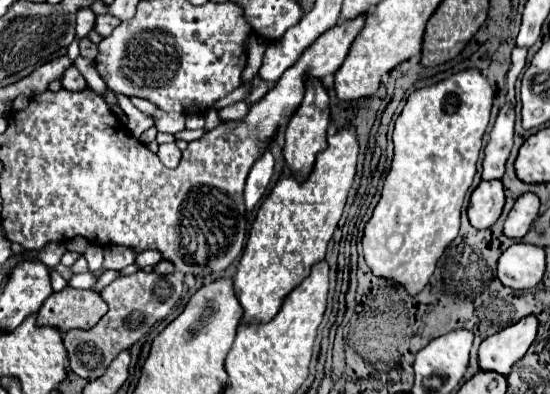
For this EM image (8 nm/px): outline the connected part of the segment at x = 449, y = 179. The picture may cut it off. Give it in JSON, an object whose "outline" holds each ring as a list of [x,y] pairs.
{"outline":[[[464,69],[444,81],[410,93],[406,105],[394,125],[394,159],[386,175],[380,201],[372,219],[364,227],[362,247],[368,267],[374,275],[394,279],[404,285],[410,295],[416,295],[436,269],[436,261],[458,235],[460,209],[468,187],[476,175],[476,161],[482,147],[482,135],[490,121],[494,91],[480,69]]]}

